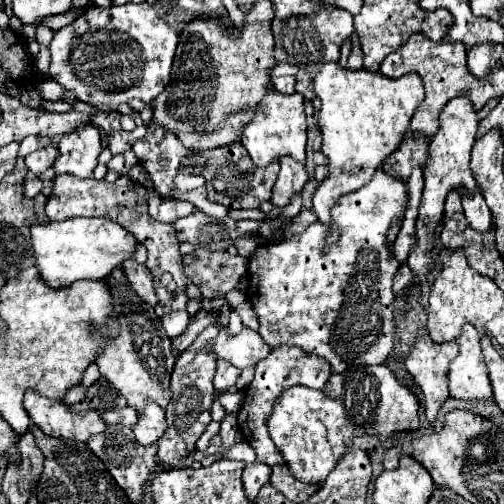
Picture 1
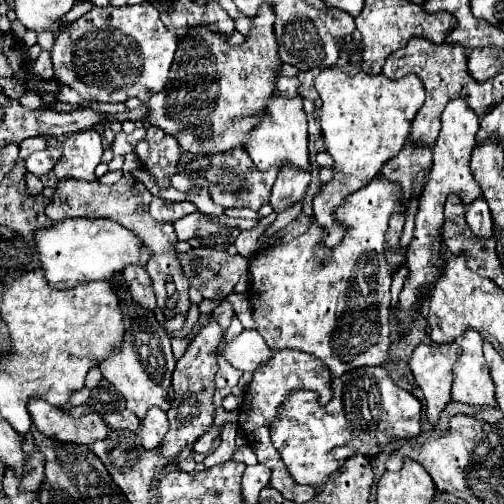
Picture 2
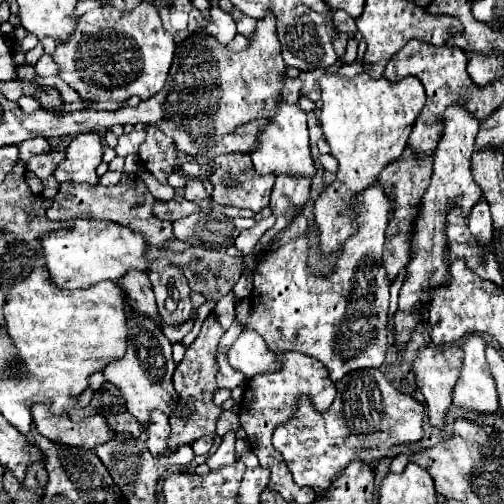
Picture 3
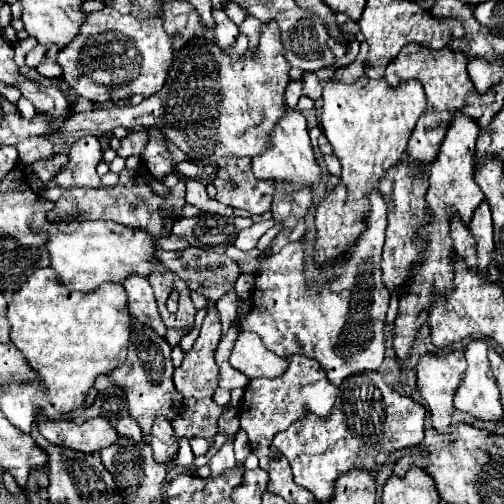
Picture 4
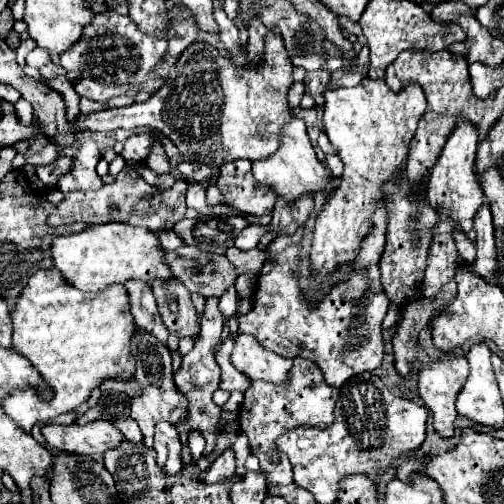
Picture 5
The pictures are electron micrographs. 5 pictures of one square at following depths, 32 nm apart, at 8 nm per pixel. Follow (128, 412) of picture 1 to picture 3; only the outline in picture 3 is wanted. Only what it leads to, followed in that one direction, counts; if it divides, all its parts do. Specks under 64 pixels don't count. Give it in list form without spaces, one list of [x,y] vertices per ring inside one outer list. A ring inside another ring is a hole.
[[[116,414],[116,416],[110,416],[108,418],[108,424],[110,424],[110,428],[112,430],[116,430],[116,432],[124,432],[124,434],[130,434],[130,436],[134,436],[134,438],[140,438],[140,432],[142,432],[142,428],[140,428],[140,424],[136,422],[136,418],[132,416],[132,414]]]

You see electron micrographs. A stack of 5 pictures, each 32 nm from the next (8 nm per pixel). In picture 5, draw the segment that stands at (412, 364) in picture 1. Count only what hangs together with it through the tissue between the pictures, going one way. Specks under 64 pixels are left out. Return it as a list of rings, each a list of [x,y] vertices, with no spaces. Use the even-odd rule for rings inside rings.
[[[454,354],[438,362],[426,362],[418,374],[418,394],[424,400],[426,408],[432,412],[432,426],[440,438],[454,436],[454,430],[456,430],[454,420],[458,416],[454,404],[466,378],[468,378],[468,362],[464,356],[454,356]]]

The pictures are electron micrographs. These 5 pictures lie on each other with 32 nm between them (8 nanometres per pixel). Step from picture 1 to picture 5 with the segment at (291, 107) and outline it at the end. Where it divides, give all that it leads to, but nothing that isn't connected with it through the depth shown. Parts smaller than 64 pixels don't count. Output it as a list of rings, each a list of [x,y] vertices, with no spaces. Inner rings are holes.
[[[294,116],[282,130],[280,140],[282,140],[282,146],[276,154],[252,164],[252,172],[254,172],[254,178],[258,184],[264,184],[266,188],[274,190],[278,196],[282,196],[288,202],[296,202],[304,194],[324,192],[324,190],[328,190],[328,186],[332,186],[332,174],[316,158],[316,152],[308,140],[308,134],[306,134],[304,120]]]

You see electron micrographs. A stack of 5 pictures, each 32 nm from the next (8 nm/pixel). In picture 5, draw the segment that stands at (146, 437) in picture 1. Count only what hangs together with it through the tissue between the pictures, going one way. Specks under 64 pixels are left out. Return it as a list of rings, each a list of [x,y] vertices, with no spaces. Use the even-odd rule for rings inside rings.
[[[168,422],[156,424],[156,436],[154,436],[154,450],[158,454],[158,466],[166,472],[166,476],[178,474],[184,470],[182,462],[182,442],[178,438],[178,432]]]

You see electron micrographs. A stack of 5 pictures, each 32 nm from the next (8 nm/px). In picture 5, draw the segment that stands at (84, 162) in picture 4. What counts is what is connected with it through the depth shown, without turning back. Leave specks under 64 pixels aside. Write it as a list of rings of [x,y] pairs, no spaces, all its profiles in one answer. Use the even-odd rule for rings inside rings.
[[[92,140],[80,142],[78,152],[76,152],[76,160],[74,160],[74,168],[70,174],[62,176],[58,180],[58,188],[62,192],[72,192],[72,190],[84,190],[84,192],[92,192],[92,190],[100,190],[102,182],[100,176],[96,174],[96,164],[100,160],[100,152],[98,152],[98,144]]]

